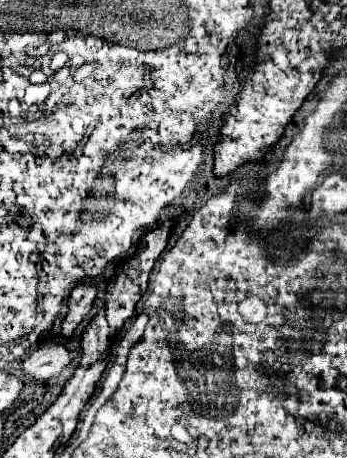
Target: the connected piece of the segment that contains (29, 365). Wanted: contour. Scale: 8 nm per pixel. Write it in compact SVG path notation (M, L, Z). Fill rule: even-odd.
M57 337L57 339L47 339L43 349L37 349L35 353L31 353L29 357L23 359L21 363L21 371L31 377L37 383L47 381L53 375L59 375L71 361L71 353L65 347L65 339Z

